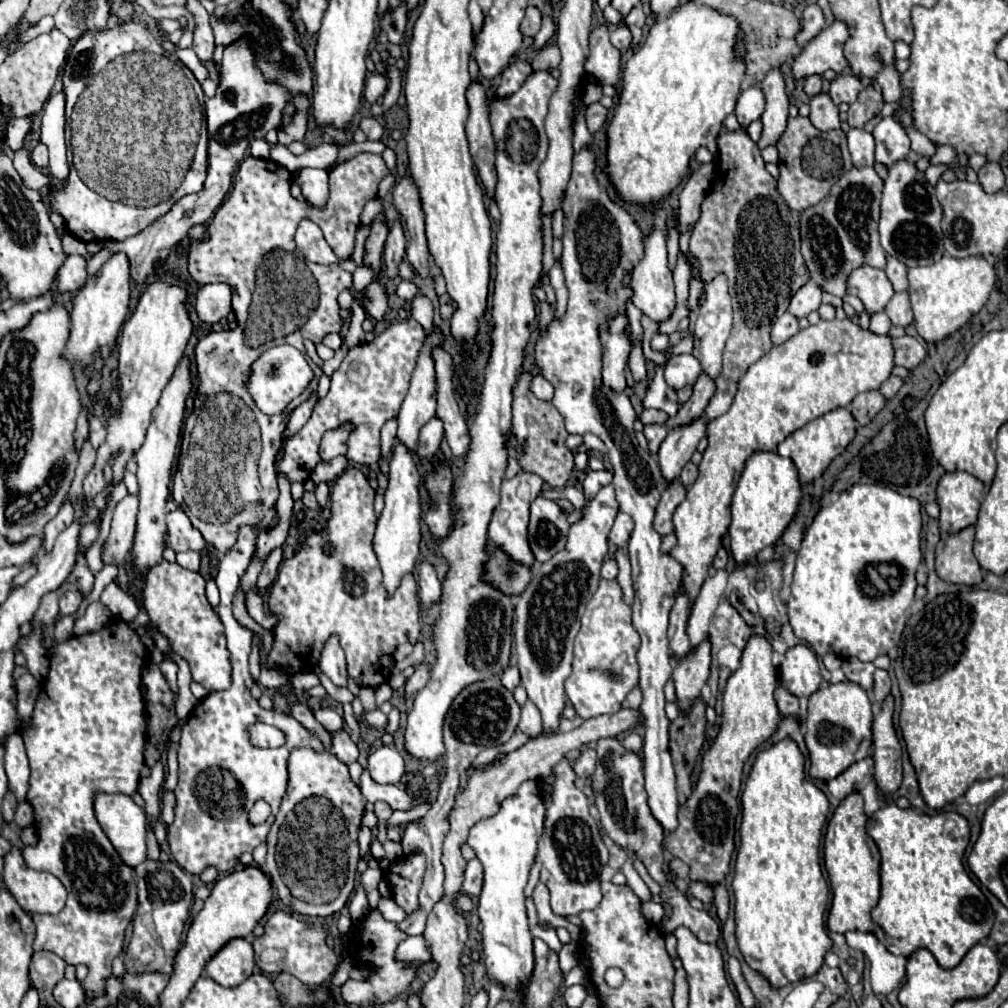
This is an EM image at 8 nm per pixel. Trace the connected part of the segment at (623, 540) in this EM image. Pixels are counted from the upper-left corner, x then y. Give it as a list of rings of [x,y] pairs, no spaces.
[[[618,512],[616,520],[612,524],[612,530],[610,530],[610,542],[614,546],[618,546],[618,548],[626,548],[628,536],[632,534],[632,528],[634,528],[632,518],[628,514],[624,514],[624,512]]]

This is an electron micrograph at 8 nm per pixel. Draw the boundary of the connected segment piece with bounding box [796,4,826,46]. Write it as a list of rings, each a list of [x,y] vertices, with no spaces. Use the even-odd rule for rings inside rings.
[[[810,4],[802,14],[802,24],[804,24],[802,32],[800,32],[800,36],[796,36],[796,40],[800,40],[800,46],[810,42],[824,28],[826,20],[822,14],[822,8],[818,4]]]

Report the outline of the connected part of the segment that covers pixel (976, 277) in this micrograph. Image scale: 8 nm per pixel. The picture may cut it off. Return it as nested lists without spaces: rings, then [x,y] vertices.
[[[944,254],[936,264],[910,268],[908,280],[916,330],[926,342],[936,342],[962,328],[974,314],[980,312],[990,296],[996,274],[994,266],[984,256],[954,258]]]

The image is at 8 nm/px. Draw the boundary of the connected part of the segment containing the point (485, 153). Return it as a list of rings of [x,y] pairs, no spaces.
[[[472,80],[466,90],[470,116],[466,122],[466,136],[470,142],[470,152],[478,168],[478,176],[488,196],[494,196],[496,186],[496,168],[494,168],[494,136],[488,120],[488,96],[486,88]]]

